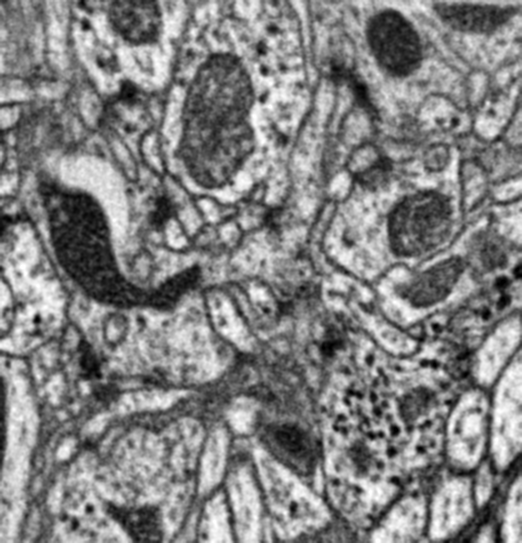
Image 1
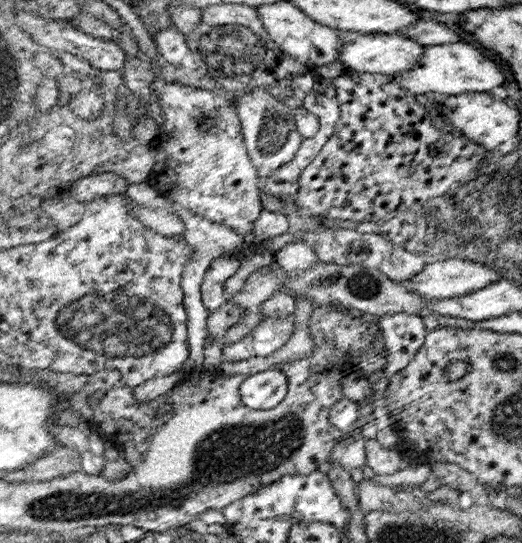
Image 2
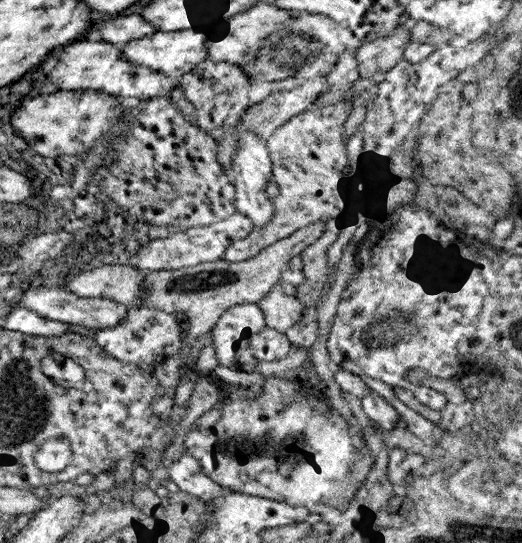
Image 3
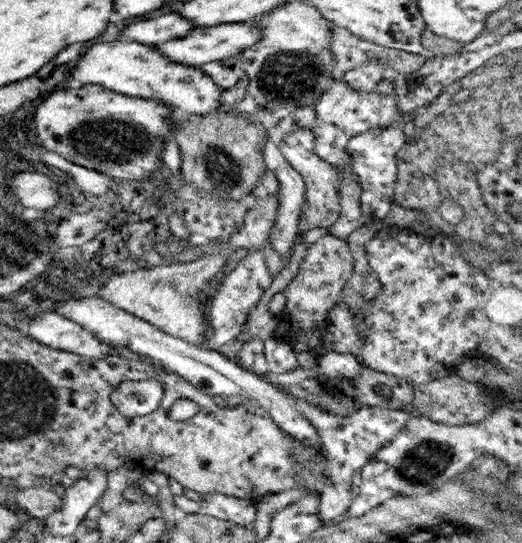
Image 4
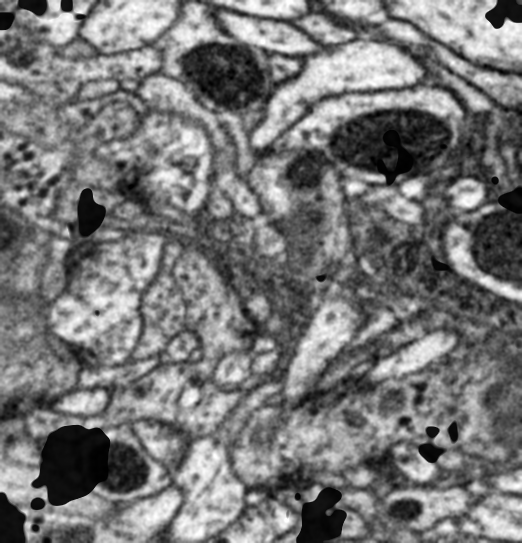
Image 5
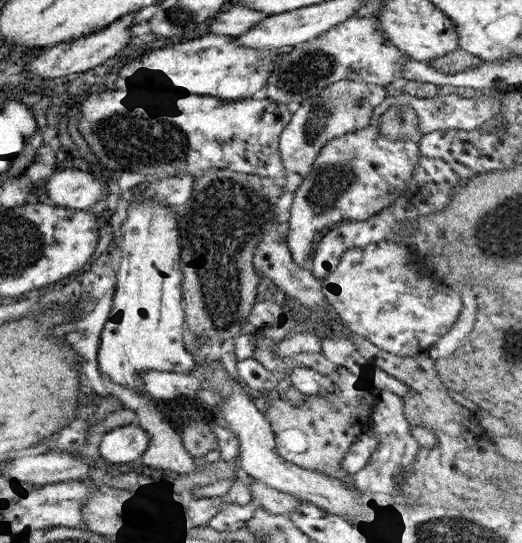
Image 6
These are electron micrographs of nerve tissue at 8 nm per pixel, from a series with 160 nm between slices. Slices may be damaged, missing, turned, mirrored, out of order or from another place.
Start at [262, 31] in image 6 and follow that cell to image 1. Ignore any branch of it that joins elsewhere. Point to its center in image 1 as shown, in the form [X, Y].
[465, 440]

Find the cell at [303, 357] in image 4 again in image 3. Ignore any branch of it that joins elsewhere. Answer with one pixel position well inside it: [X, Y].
[319, 277]

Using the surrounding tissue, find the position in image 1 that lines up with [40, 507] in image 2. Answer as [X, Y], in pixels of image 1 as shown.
[36, 40]

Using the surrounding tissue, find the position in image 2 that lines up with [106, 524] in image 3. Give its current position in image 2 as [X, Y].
[415, 524]

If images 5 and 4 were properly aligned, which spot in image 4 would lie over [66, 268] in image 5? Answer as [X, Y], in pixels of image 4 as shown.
[455, 268]

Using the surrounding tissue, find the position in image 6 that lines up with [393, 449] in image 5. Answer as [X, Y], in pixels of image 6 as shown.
[128, 449]

